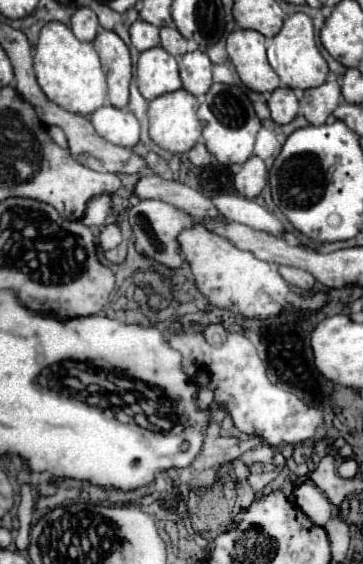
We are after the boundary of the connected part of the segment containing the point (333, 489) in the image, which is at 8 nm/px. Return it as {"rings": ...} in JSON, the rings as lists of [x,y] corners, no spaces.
{"rings":[[[316,468],[312,473],[308,473],[298,478],[293,485],[304,483],[311,479],[319,488],[321,488],[334,505],[342,503],[347,486],[340,480],[344,480],[337,473],[336,468]]]}

